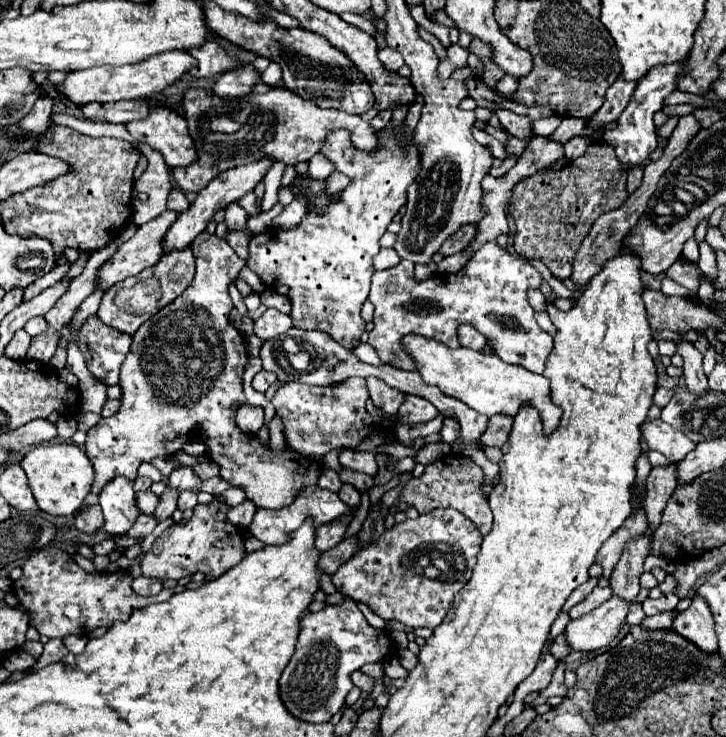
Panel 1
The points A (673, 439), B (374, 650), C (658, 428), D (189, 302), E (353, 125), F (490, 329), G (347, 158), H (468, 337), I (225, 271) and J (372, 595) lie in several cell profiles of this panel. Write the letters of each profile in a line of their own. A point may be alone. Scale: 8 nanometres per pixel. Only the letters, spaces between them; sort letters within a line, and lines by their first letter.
A C
B
D I
E
F
G
H
J

